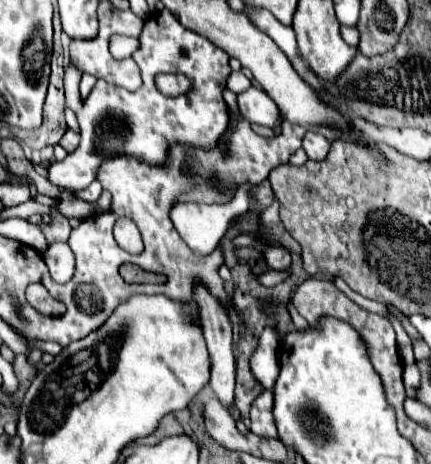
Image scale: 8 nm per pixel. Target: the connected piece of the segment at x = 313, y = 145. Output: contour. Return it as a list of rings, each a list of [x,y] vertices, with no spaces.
[[[316,132],[306,134],[304,136],[304,150],[310,160],[324,160],[330,150],[330,140],[326,140],[324,136],[320,136]]]

